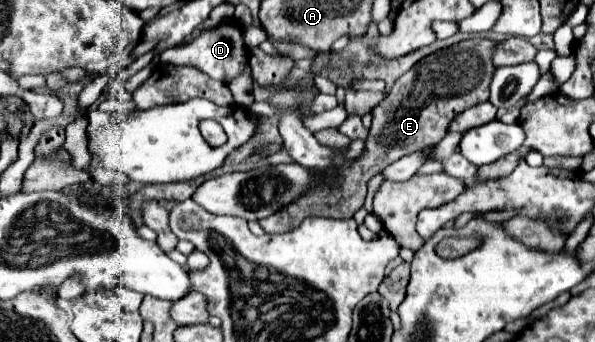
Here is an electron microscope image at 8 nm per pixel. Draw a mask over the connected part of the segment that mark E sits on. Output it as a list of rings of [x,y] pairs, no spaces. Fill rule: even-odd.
[[[471,38],[419,60],[415,68],[405,72],[393,84],[387,98],[383,98],[373,108],[373,128],[369,130],[365,154],[347,168],[323,170],[329,174],[343,176],[341,190],[337,188],[337,192],[321,192],[321,188],[315,188],[307,192],[303,198],[299,198],[297,202],[289,204],[287,208],[261,220],[259,222],[261,228],[269,234],[277,234],[277,232],[293,230],[307,216],[325,216],[325,218],[339,218],[339,220],[351,218],[355,210],[363,206],[363,200],[367,194],[367,182],[371,180],[371,176],[375,176],[381,168],[389,166],[391,162],[407,154],[435,146],[445,136],[449,122],[459,112],[479,102],[485,102],[489,98],[489,82],[495,72],[491,64],[493,46],[495,46],[493,40]]]

